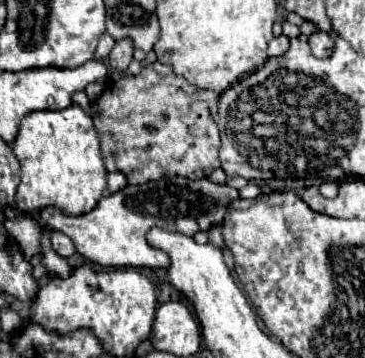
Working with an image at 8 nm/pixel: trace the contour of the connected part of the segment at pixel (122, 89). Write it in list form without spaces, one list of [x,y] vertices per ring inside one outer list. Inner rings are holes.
[[[155,62],[141,68],[137,76],[111,82],[93,102],[93,124],[101,140],[107,172],[125,174],[129,184],[159,178],[185,176],[189,180],[211,176],[219,162],[217,92],[191,86],[167,64]]]

